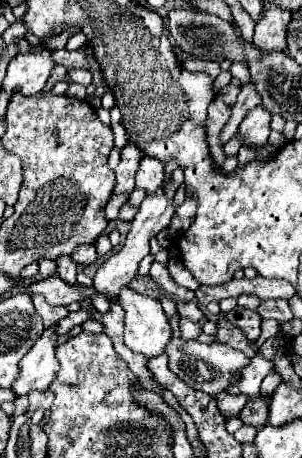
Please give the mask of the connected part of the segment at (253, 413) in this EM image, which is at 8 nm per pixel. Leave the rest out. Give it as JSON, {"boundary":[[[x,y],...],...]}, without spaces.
{"boundary":[[[264,396],[260,398],[250,398],[248,404],[244,406],[244,410],[240,412],[240,418],[244,424],[252,424],[252,426],[258,426],[262,428],[266,424],[266,418],[268,418],[268,402]]]}

